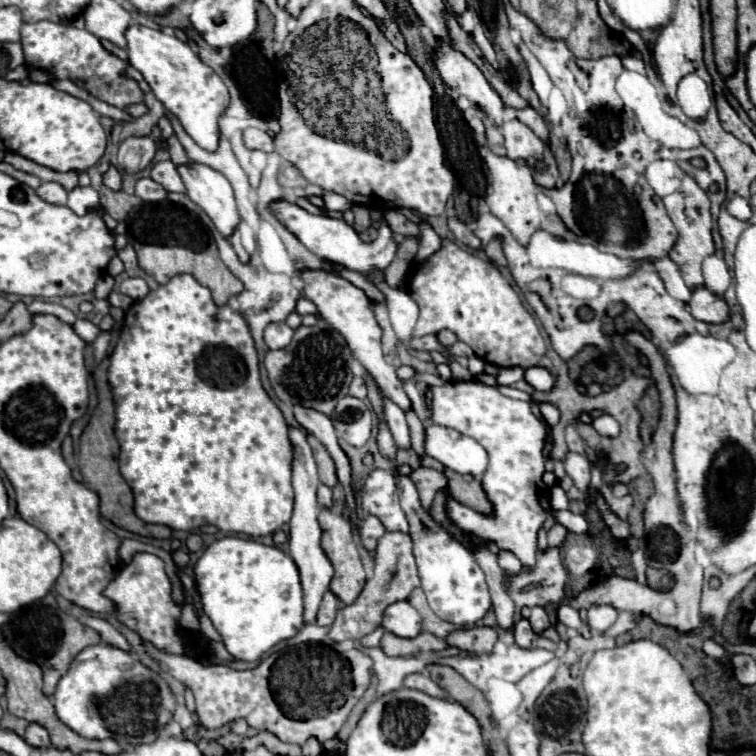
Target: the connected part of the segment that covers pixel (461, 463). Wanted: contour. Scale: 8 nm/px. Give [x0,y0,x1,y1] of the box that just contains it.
[416,406,488,478]

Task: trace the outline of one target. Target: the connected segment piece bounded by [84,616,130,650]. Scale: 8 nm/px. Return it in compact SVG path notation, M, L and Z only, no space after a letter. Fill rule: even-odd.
M88 616L88 618L84 618L84 624L90 626L92 630L96 630L96 632L102 636L102 642L106 642L106 644L110 644L110 646L116 646L116 648L120 648L120 650L130 650L126 638L124 638L110 622L106 622L104 618Z

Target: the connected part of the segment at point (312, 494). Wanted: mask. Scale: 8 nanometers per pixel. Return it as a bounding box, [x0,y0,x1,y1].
[288,426,332,622]

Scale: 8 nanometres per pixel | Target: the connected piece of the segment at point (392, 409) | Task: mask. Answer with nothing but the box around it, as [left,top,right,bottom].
[372,382,410,448]

